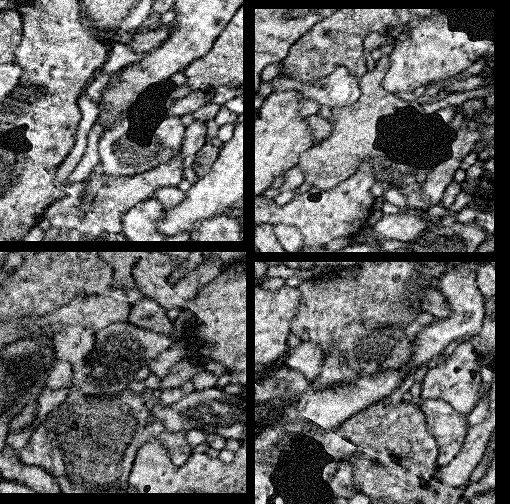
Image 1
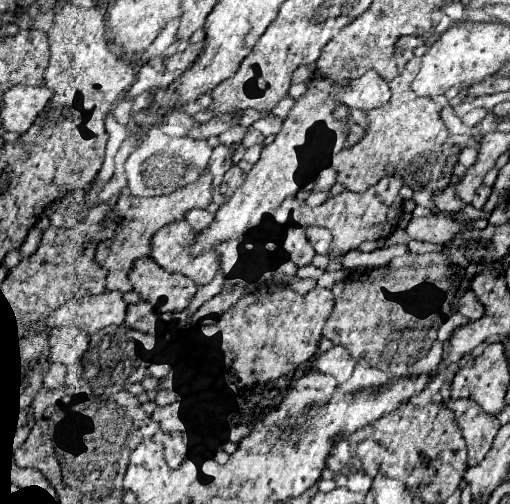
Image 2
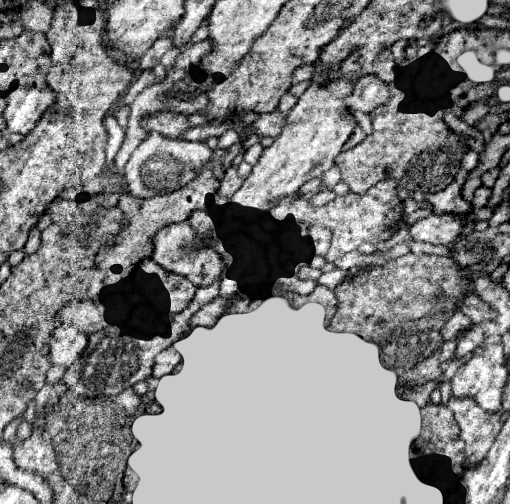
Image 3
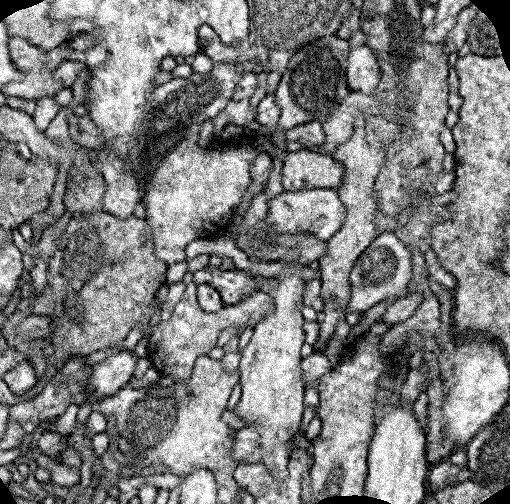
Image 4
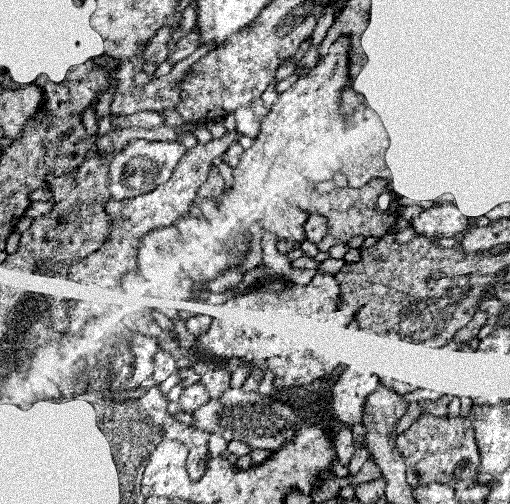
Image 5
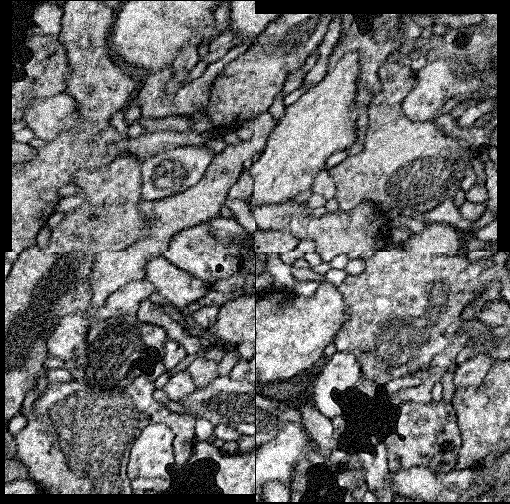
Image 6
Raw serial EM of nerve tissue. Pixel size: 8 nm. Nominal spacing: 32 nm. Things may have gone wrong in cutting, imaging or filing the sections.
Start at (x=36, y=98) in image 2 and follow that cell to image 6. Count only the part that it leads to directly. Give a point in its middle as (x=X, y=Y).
(x=61, y=114)

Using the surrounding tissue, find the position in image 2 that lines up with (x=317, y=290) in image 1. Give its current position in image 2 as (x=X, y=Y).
(x=347, y=291)

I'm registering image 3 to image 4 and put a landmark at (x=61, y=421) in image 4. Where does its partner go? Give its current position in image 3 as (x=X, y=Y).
(x=509, y=218)

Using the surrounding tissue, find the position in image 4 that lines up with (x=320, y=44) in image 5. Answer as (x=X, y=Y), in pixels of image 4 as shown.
(x=298, y=472)

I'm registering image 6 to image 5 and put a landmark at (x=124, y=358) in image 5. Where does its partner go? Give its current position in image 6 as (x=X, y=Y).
(x=135, y=345)

